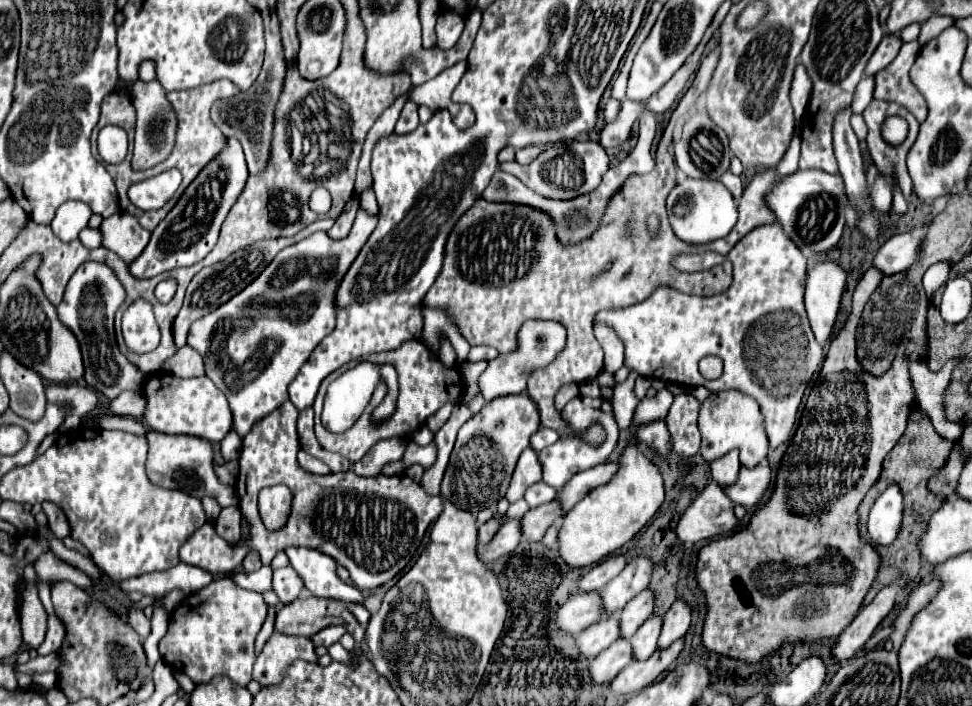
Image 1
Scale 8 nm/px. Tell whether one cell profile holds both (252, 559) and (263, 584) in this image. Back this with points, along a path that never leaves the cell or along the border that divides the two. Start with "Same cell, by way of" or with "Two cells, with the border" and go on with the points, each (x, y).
Two cells, with the border (241, 568), (242, 570), (253, 572), (258, 571), (262, 566)

